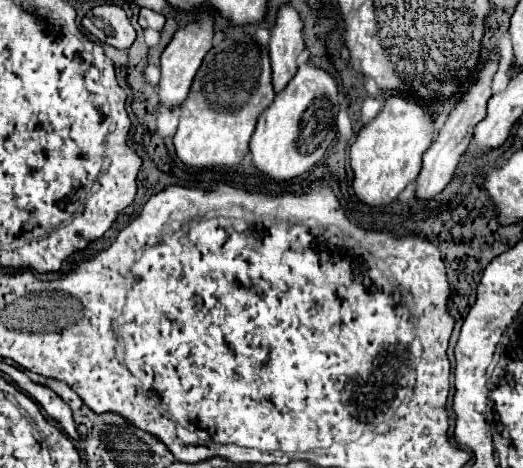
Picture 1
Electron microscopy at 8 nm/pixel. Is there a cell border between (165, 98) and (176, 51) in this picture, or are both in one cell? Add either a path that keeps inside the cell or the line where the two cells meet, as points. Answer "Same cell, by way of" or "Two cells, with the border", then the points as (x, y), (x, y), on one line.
Same cell, by way of (175, 75)

